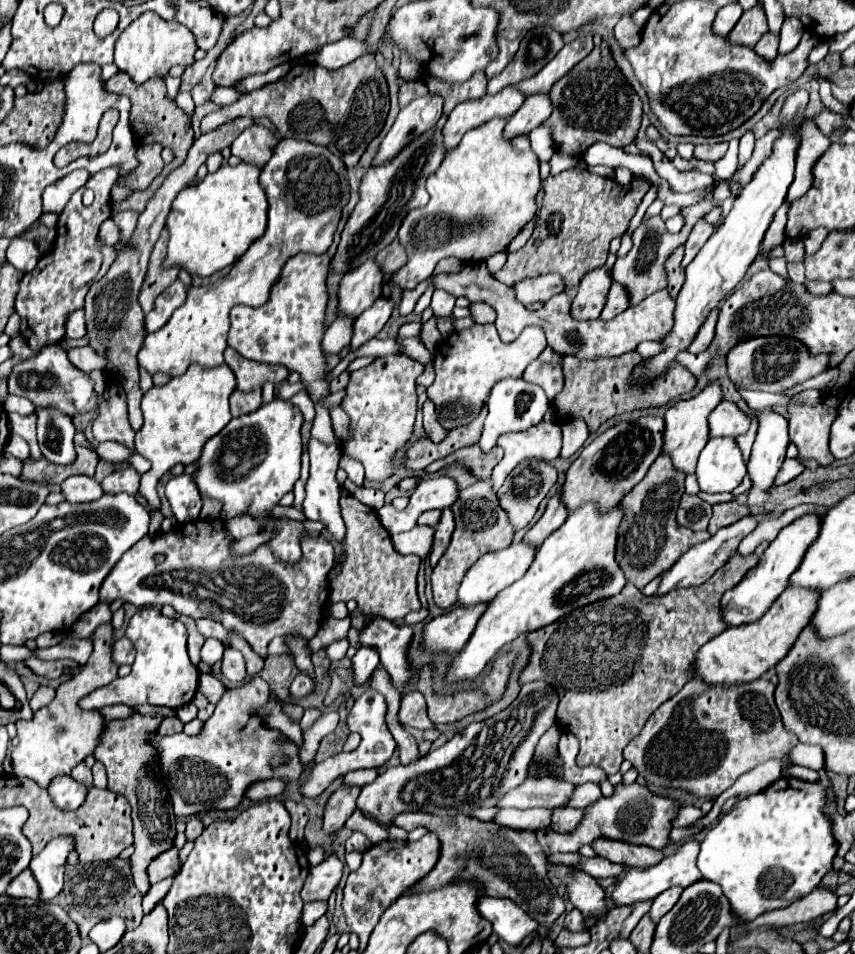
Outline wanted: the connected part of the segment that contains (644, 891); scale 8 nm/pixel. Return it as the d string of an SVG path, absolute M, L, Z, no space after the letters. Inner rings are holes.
M694 837L686 839L672 855L664 857L660 863L656 863L656 867L648 867L644 871L628 871L626 875L622 875L618 879L618 885L612 893L612 899L616 901L616 905L628 905L628 903L636 903L636 901L644 901L644 899L654 899L656 895L660 895L662 891L680 885L680 887L688 887L696 881L702 879L698 867L696 867L696 855L700 849L700 841L696 841Z

